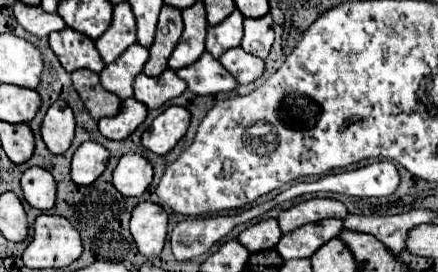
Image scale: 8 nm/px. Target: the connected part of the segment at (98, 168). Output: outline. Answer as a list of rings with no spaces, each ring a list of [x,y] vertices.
[[[86,141],[82,143],[74,157],[72,157],[72,181],[76,185],[90,185],[94,183],[100,173],[106,169],[106,163],[108,163],[108,151],[98,145],[98,143],[92,143],[92,141]]]

